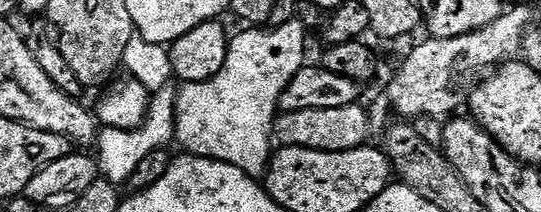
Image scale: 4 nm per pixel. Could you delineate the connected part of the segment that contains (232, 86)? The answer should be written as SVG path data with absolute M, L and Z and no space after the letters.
M294 20L272 28L245 28L242 34L234 33L229 40L227 60L223 60L223 68L211 80L202 82L186 82L177 94L177 115L175 115L174 85L163 86L152 93L148 99L145 119L135 129L123 130L113 127L102 127L95 139L95 157L98 173L116 186L123 186L135 172L136 165L155 150L168 147L175 134L177 125L177 142L182 146L186 155L195 158L210 158L212 162L231 164L244 174L254 176L264 175L269 168L271 149L269 142L273 138L273 124L279 114L277 101L283 96L283 88L291 84L295 72L306 65L305 34L307 27L300 20Z

